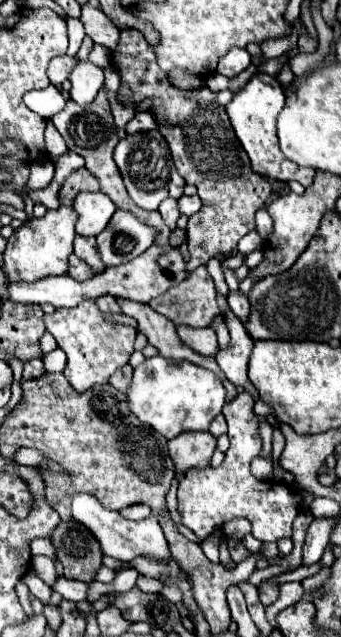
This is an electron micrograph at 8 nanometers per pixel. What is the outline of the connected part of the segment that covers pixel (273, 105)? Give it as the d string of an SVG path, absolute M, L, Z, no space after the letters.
M254 74L248 84L238 90L232 98L232 102L226 106L226 112L230 116L232 128L242 144L242 148L246 150L246 154L250 156L252 162L252 170L274 178L274 180L296 180L302 186L310 186L314 180L314 168L302 168L290 160L286 160L286 156L282 156L282 150L278 146L278 136L276 136L276 118L280 114L280 110L286 104L286 96L284 96L284 88L280 86L280 82L274 76L268 74Z

